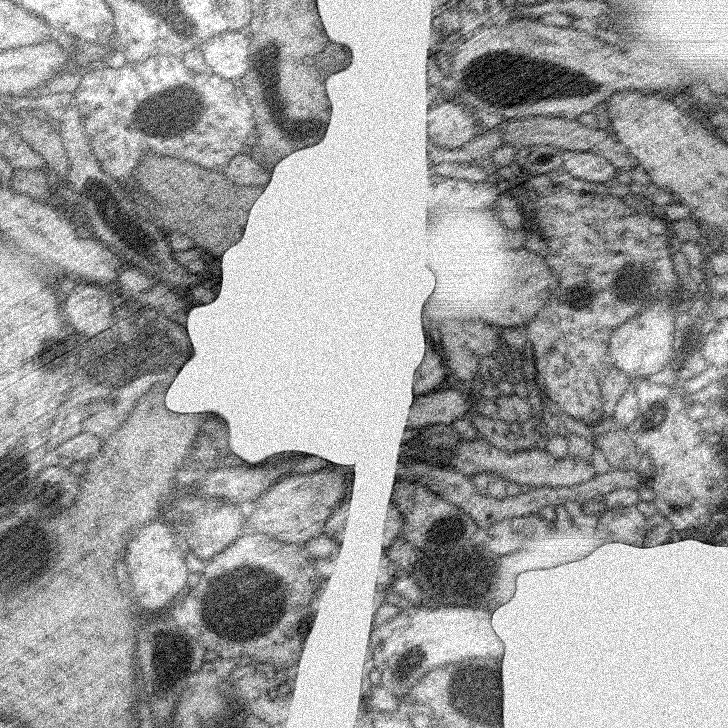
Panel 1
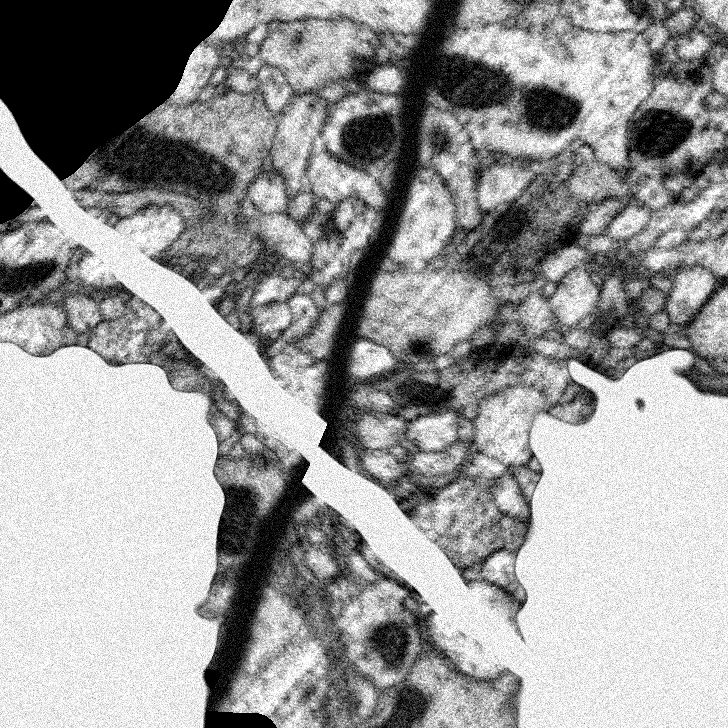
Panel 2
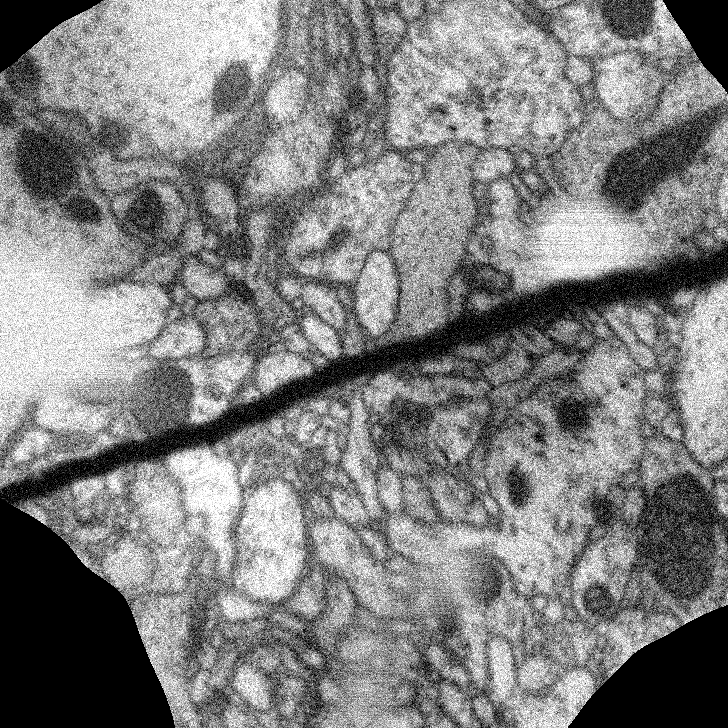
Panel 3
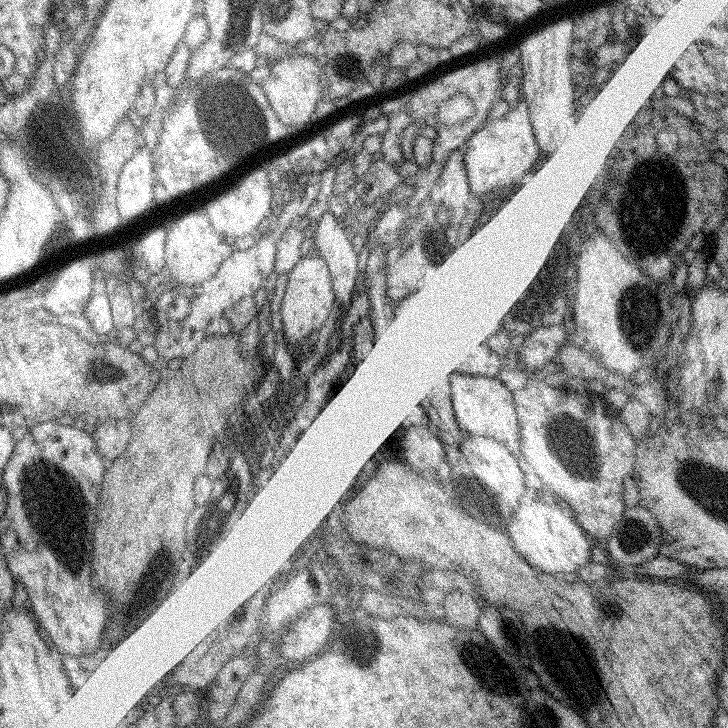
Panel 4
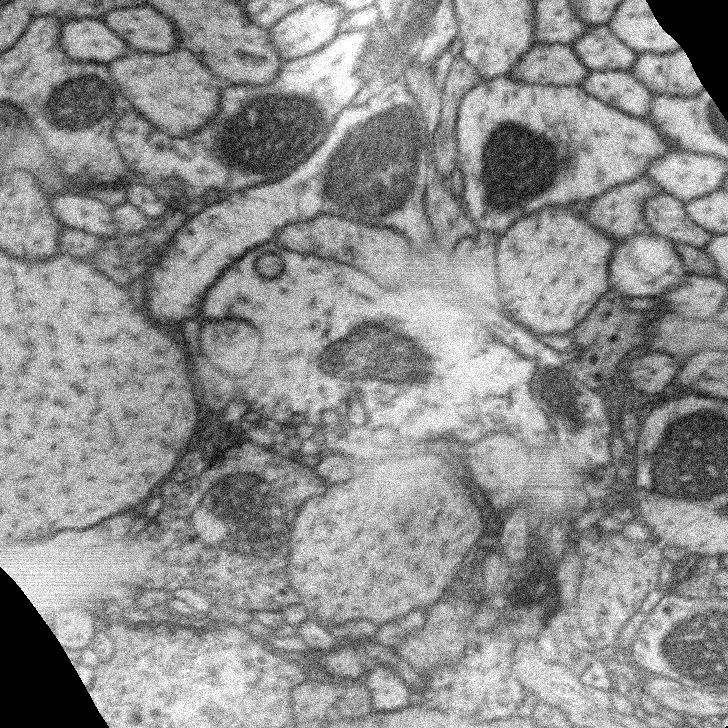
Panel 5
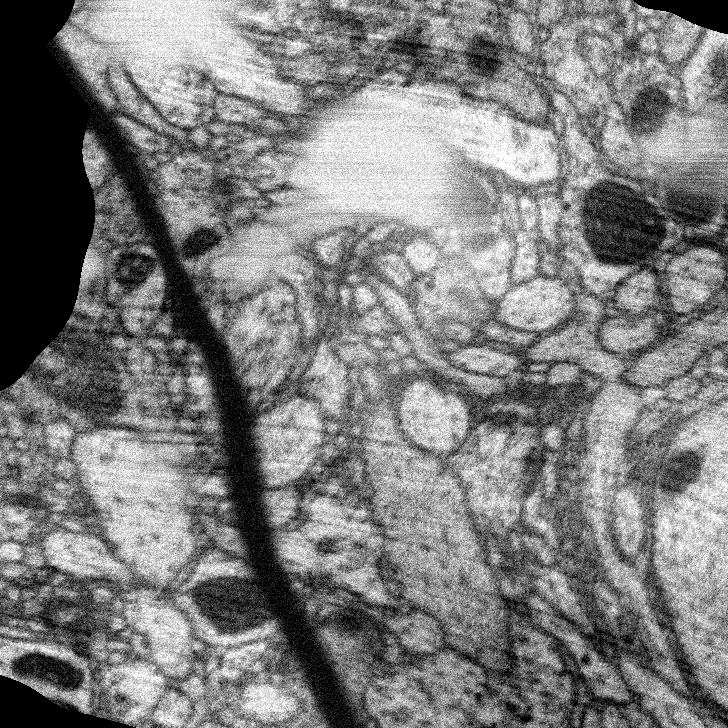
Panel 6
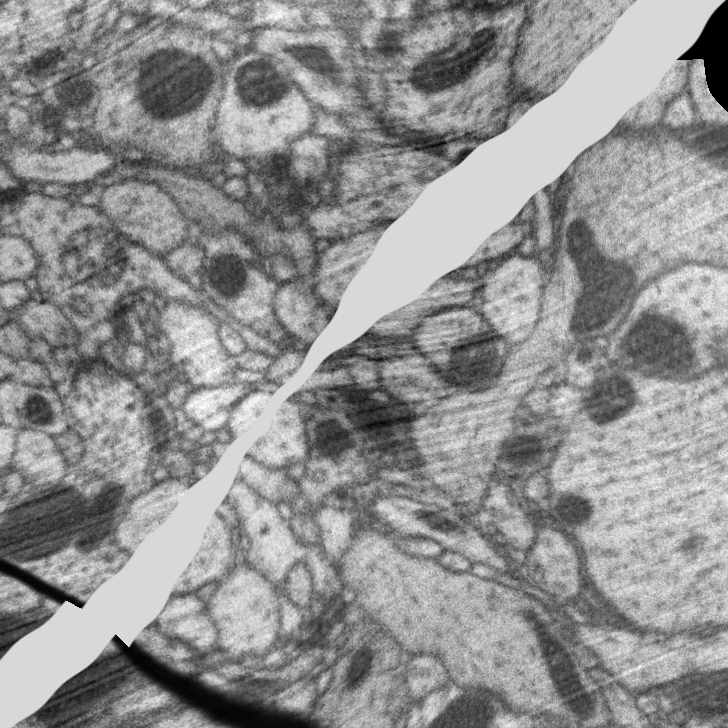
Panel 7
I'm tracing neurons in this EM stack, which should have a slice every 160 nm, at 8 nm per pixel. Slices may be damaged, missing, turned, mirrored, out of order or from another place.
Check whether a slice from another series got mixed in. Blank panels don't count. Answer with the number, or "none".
5

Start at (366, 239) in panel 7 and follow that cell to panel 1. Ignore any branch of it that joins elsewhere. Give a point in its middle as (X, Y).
(297, 507)

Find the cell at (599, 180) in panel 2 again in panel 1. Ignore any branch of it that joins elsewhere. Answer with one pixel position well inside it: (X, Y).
(616, 384)

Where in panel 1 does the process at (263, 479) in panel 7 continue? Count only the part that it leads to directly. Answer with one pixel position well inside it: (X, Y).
(461, 344)

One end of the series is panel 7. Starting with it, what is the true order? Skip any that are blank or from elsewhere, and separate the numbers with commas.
7, 4, 1, 6, 3, 2

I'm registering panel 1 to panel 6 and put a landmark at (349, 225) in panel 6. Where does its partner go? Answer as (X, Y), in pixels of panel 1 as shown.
(556, 493)

